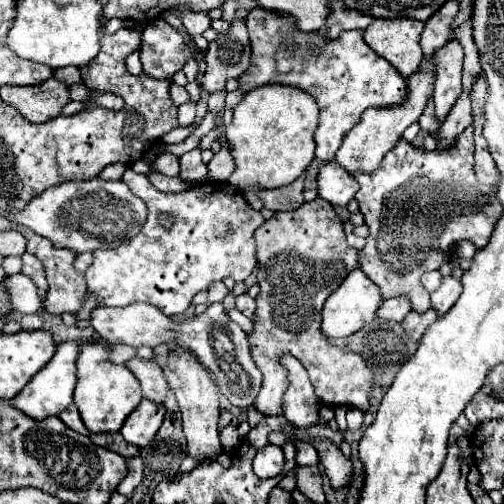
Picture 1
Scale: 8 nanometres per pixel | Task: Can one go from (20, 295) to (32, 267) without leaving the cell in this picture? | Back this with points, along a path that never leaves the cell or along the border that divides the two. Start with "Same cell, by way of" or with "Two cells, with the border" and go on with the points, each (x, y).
Two cells, with the border (21, 274), (35, 281), (42, 300)

